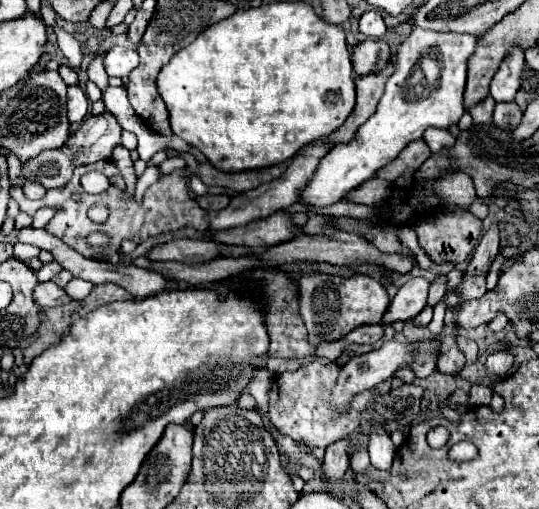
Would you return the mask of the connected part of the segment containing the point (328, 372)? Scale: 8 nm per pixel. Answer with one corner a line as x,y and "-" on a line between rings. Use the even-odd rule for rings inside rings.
316,358
312,364
302,366
298,372
284,372
284,374
276,376
272,382
272,388
268,392
268,398
270,398
268,414
270,414
270,420
274,422
274,426
282,434
292,436
294,440
304,440
308,446
320,446
320,448
326,448
332,442
350,436
358,428
360,412
368,404
372,404
374,392
366,390
360,396
356,396
350,406
350,412
334,420
332,418
334,406
330,404
330,392
332,392
332,386
336,384
338,374
340,374
340,366
336,366
336,364
322,366
320,360

